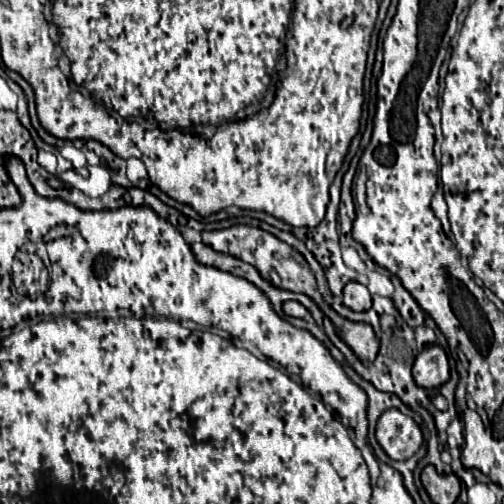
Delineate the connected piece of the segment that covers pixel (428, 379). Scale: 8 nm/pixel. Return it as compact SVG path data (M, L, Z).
M428 345L416 357L412 367L414 381L424 389L438 389L450 379L450 365L446 351L440 345Z

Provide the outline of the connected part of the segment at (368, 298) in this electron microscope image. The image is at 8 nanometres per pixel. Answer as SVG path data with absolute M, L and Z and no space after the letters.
M352 281L344 287L344 305L354 311L368 311L372 307L372 295L366 285Z

